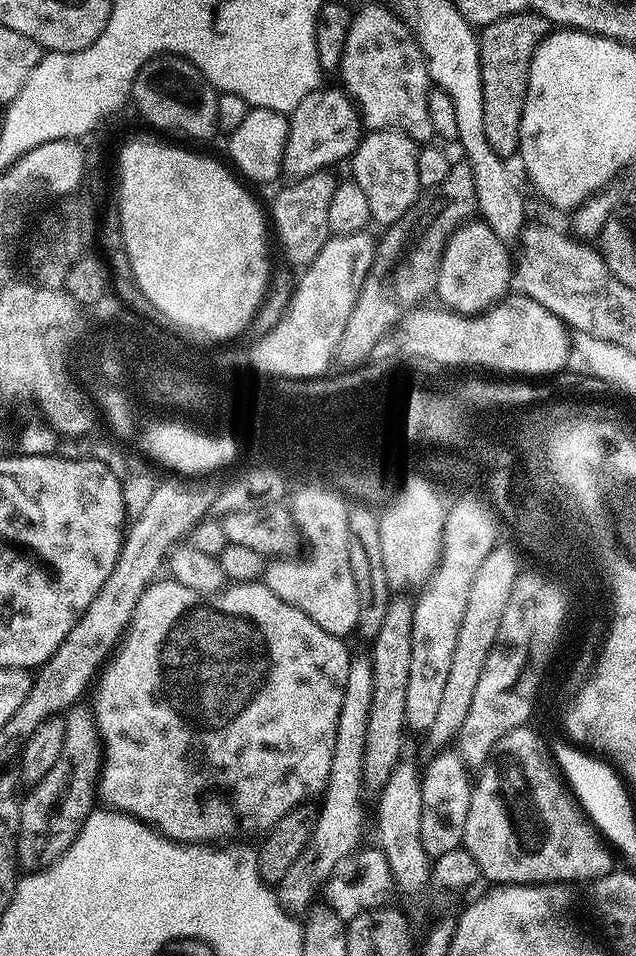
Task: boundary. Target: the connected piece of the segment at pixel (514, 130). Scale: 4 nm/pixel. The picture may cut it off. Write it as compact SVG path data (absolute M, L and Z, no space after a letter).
M518 16L485 24L478 34L482 74L482 90L478 93L479 100L482 100L478 112L484 118L484 134L488 144L503 158L513 157L519 149L521 116L528 87L529 66L526 60L536 32L542 32L542 22L538 16Z

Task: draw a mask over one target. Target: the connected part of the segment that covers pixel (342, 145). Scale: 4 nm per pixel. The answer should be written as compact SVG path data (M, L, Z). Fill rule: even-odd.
M317 86L313 92L306 94L302 102L293 108L288 116L288 141L284 147L282 165L289 172L289 177L299 178L310 176L313 172L321 171L325 166L332 166L335 160L347 161L356 151L357 144L362 139L362 116L359 111L354 114L354 128L348 128L348 116L332 116L328 108L328 86Z

